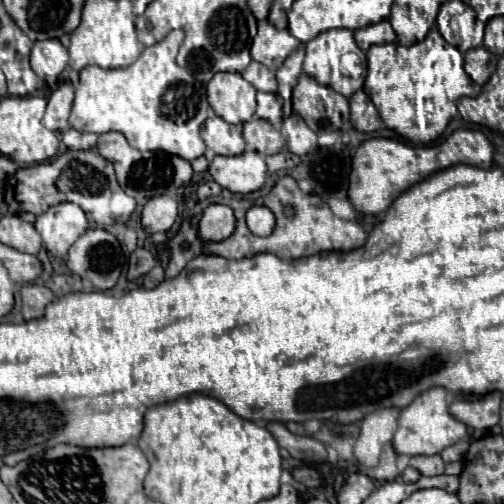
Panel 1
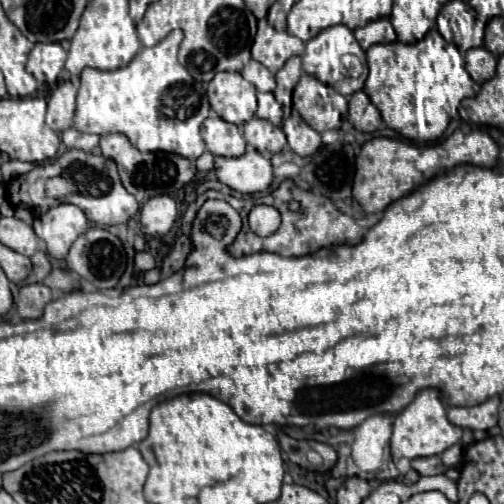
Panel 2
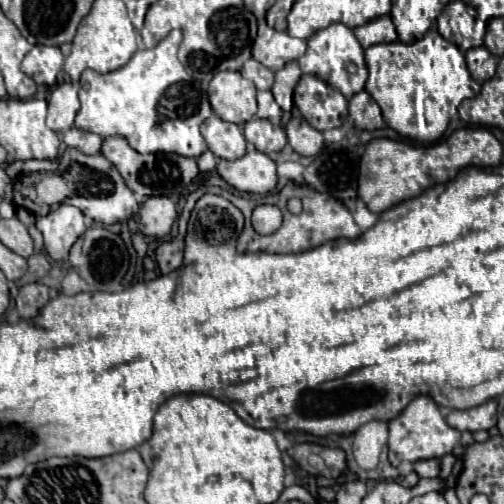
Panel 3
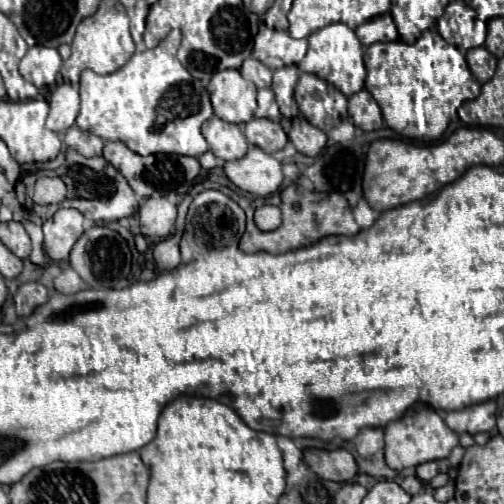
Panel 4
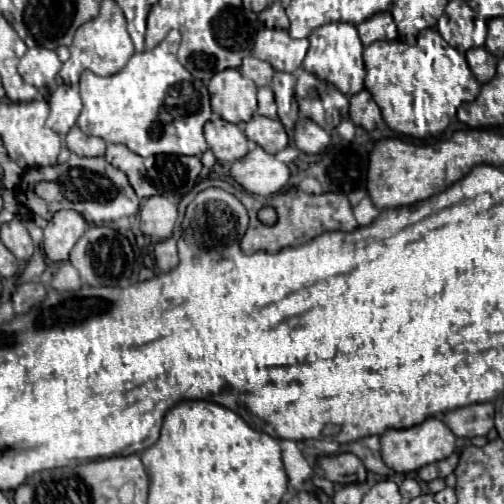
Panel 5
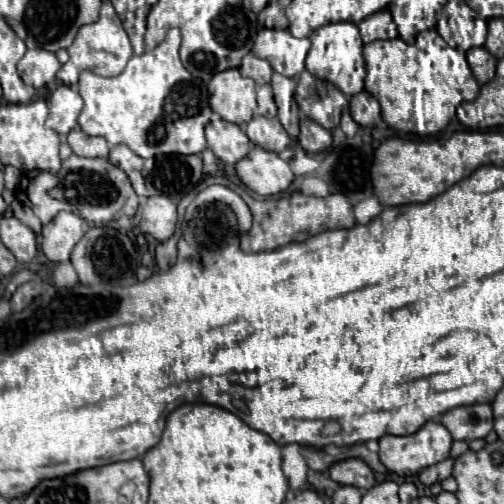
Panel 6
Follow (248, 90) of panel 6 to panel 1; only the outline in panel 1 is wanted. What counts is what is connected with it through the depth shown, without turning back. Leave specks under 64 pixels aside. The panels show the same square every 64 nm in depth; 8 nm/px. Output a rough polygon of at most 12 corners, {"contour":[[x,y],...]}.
{"contour":[[218,72],[208,104],[228,124],[254,116],[256,88],[240,74]]}

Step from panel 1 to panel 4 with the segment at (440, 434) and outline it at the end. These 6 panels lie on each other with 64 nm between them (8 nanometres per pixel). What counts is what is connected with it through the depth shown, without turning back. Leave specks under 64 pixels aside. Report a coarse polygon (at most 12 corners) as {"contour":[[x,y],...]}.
{"contour":[[416,402],[384,428],[394,470],[448,458],[458,434]]}

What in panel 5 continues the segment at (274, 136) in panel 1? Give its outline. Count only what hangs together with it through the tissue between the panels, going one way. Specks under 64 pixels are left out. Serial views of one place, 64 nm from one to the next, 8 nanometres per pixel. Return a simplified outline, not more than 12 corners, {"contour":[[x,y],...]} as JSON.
{"contour":[[258,114],[246,124],[248,140],[276,154],[288,146],[280,120]]}

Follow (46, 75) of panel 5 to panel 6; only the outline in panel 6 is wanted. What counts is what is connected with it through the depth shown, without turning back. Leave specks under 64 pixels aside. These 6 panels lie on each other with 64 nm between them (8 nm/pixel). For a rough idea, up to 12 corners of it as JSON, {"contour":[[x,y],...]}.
{"contour":[[36,48],[18,62],[28,86],[38,90],[62,64],[54,52]]}

